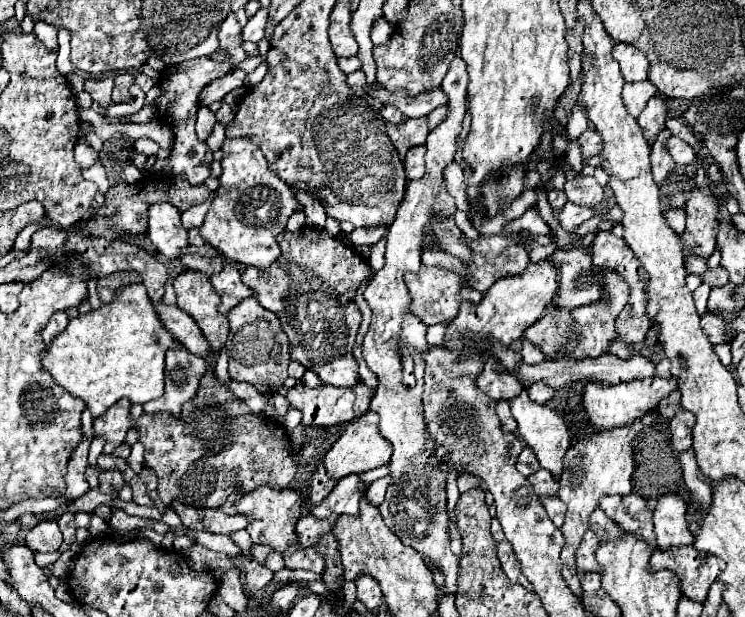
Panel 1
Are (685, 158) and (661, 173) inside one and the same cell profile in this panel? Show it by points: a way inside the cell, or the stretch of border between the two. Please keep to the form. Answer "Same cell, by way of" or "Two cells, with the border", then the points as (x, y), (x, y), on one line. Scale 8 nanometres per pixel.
Two cells, with the border (672, 136), (670, 139), (667, 139), (666, 146), (669, 148), (669, 153), (678, 168)

